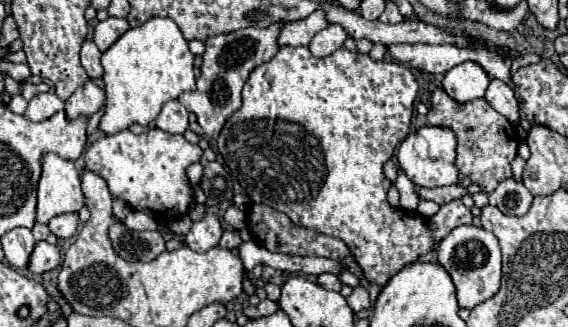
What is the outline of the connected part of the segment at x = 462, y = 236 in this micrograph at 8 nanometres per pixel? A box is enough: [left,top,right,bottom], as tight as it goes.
[437,225,501,309]

